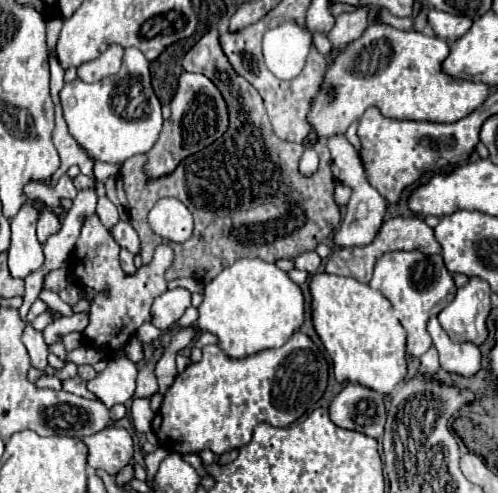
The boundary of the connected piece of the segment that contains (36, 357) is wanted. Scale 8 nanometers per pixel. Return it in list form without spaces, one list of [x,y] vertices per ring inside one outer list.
[[[30,324],[26,326],[24,330],[24,344],[28,348],[28,354],[32,358],[32,366],[34,368],[46,368],[48,362],[46,362],[46,356],[48,356],[48,346],[42,338],[42,332],[34,330]]]

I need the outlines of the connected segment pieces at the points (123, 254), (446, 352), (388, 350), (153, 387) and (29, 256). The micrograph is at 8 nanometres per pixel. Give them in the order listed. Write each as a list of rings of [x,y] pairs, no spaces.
[[[120,250],[120,268],[124,270],[124,274],[136,274],[136,266],[134,266],[134,254],[130,254],[128,250]]]
[[[430,318],[428,322],[428,332],[434,340],[434,348],[438,350],[440,356],[440,366],[446,372],[460,374],[460,376],[476,376],[482,364],[482,354],[476,344],[454,344],[448,334],[444,334],[440,322],[436,318]]]
[[[314,274],[310,280],[312,322],[334,362],[338,382],[354,382],[390,394],[406,378],[406,330],[390,302],[368,284],[334,274]]]
[[[158,346],[154,350],[154,356],[152,360],[148,360],[140,372],[138,372],[138,380],[136,380],[136,394],[134,396],[152,396],[154,392],[158,392],[158,382],[156,382],[156,374],[154,374],[154,368],[156,368],[156,362],[162,358],[164,354],[164,348]]]
[[[28,200],[20,208],[16,218],[12,218],[12,244],[8,250],[8,266],[10,266],[10,274],[14,278],[26,278],[28,274],[32,274],[34,270],[38,270],[44,264],[42,244],[36,238],[36,222],[38,222],[42,210],[52,210],[52,208],[48,208],[42,200]]]

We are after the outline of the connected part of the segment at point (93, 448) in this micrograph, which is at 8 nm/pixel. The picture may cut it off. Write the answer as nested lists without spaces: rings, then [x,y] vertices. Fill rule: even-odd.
[[[104,428],[98,434],[82,438],[82,442],[88,446],[88,464],[94,470],[104,470],[110,476],[116,476],[124,466],[126,460],[134,454],[134,442],[126,428]],[[118,456],[128,456],[120,460]]]

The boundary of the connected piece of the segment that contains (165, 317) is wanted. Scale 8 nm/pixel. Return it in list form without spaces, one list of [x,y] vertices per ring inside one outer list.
[[[172,288],[156,298],[152,304],[152,324],[160,330],[170,328],[190,306],[190,296],[192,294],[186,288]]]

